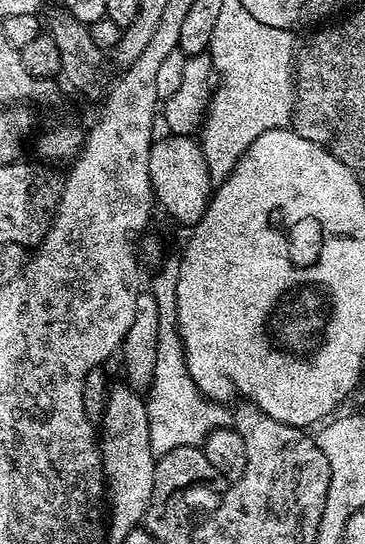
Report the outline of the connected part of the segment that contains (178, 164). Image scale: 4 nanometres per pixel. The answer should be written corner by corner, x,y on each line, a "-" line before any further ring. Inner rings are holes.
169,134
157,138
149,151
149,179
157,204
178,223
193,227
202,219
214,191
201,144
187,135

